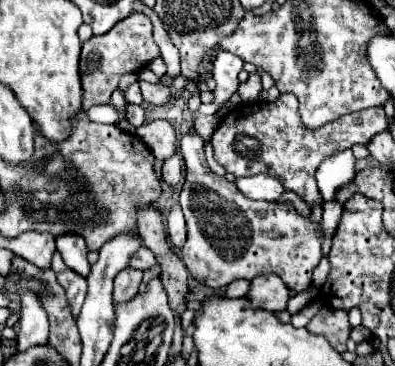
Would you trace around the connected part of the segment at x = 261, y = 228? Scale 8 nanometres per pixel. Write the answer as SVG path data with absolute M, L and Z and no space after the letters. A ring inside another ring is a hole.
M193 127L181 135L181 155L187 165L181 191L187 243L181 249L181 259L189 273L213 289L223 289L233 279L253 279L263 273L279 275L297 293L309 289L313 269L323 257L321 223L303 217L289 201L247 199L225 177L211 173L203 153L203 139Z

